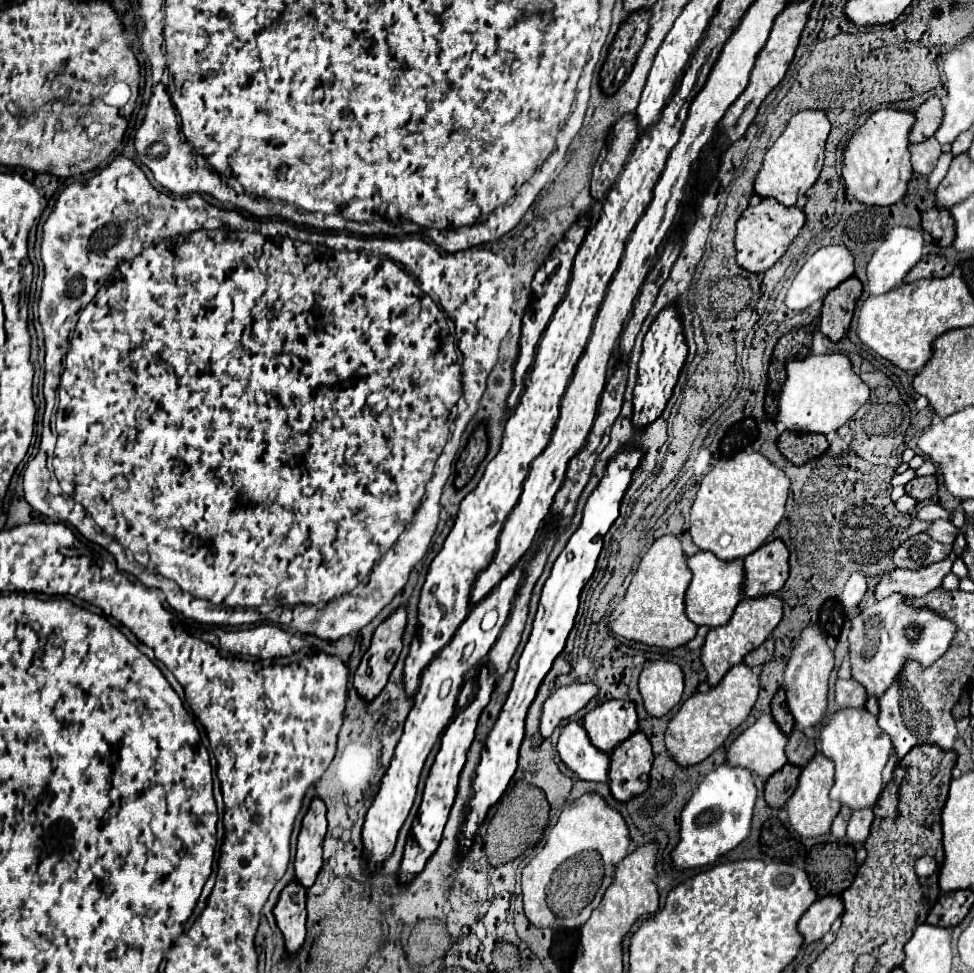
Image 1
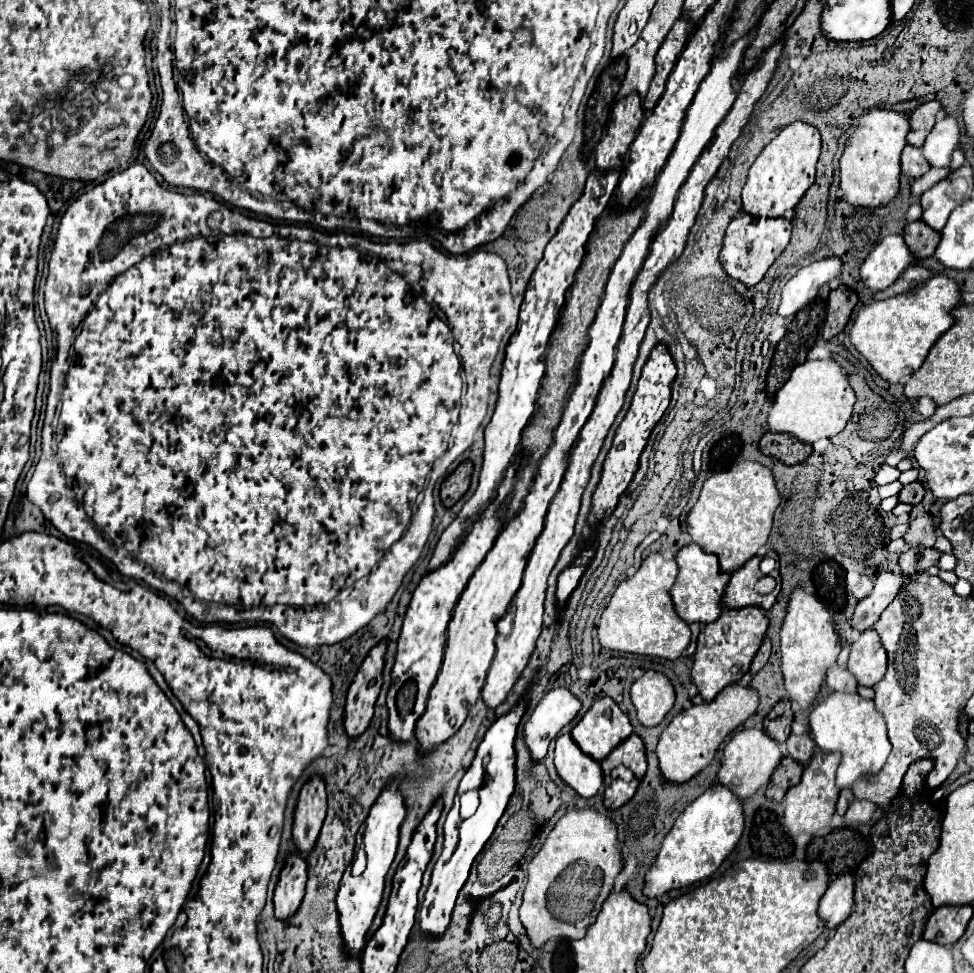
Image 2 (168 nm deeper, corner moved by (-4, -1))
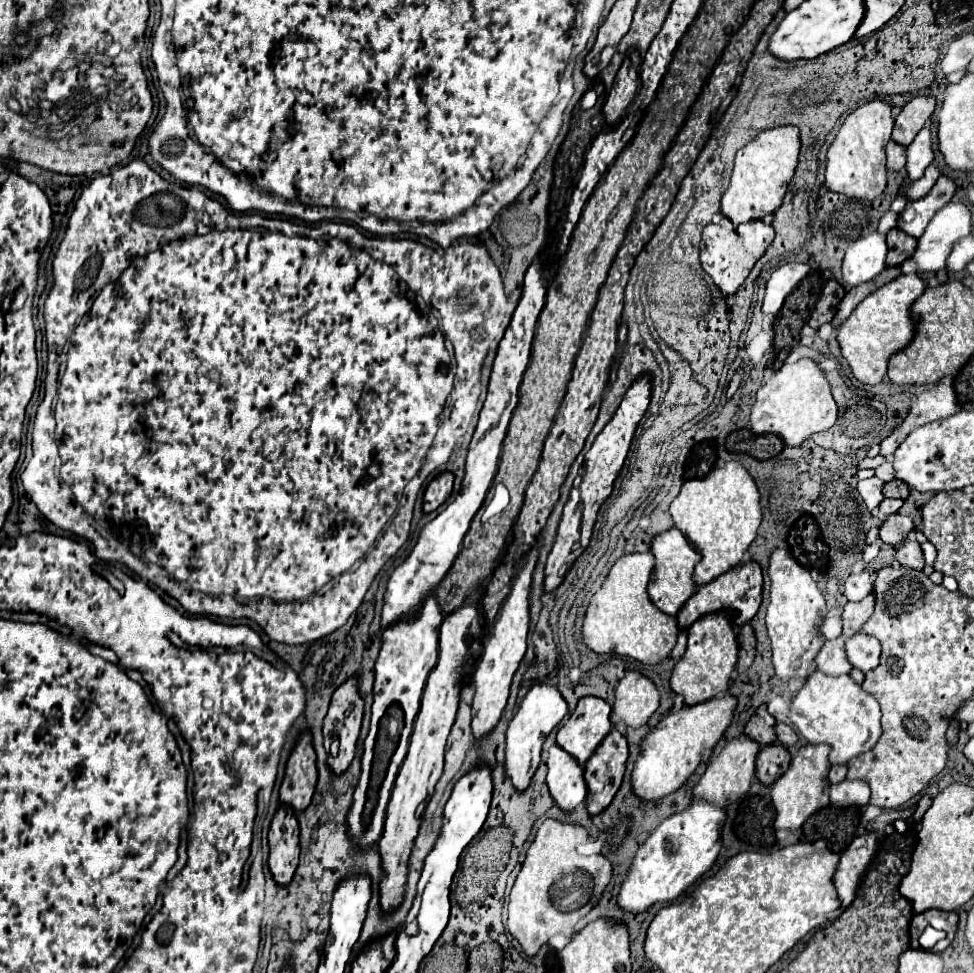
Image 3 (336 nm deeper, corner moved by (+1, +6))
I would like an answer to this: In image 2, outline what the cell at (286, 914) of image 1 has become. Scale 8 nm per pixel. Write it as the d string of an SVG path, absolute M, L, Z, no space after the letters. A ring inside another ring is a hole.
M292 852L286 858L286 868L280 872L280 880L274 892L274 908L278 920L286 922L294 916L294 912L298 912L304 900L306 880L306 860L298 852Z

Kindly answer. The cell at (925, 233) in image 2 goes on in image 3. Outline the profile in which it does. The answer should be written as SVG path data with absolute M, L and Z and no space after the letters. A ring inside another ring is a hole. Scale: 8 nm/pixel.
M891 229L887 233L887 247L889 247L889 253L887 253L887 259L885 259L887 267L899 265L905 259L909 259L913 255L913 245L915 245L913 237L909 237L907 233L901 233L897 229Z

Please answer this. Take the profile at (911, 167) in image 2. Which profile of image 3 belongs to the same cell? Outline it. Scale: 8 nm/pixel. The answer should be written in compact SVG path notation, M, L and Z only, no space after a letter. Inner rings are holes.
M895 141L887 143L887 169L901 171L905 167L905 147L897 145Z

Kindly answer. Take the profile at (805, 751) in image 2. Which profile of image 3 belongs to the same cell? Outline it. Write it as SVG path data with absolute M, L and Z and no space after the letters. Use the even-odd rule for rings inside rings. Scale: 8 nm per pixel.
M777 723L775 725L775 733L777 733L777 739L785 745L785 747L793 747L797 743L797 733L793 731L793 727L785 725L785 723Z

